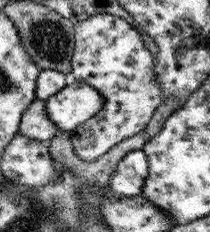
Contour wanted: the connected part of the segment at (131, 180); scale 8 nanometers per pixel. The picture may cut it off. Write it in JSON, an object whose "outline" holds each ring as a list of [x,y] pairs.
{"outline":[[[143,150],[127,153],[117,165],[108,186],[115,198],[144,196],[148,155]]]}

